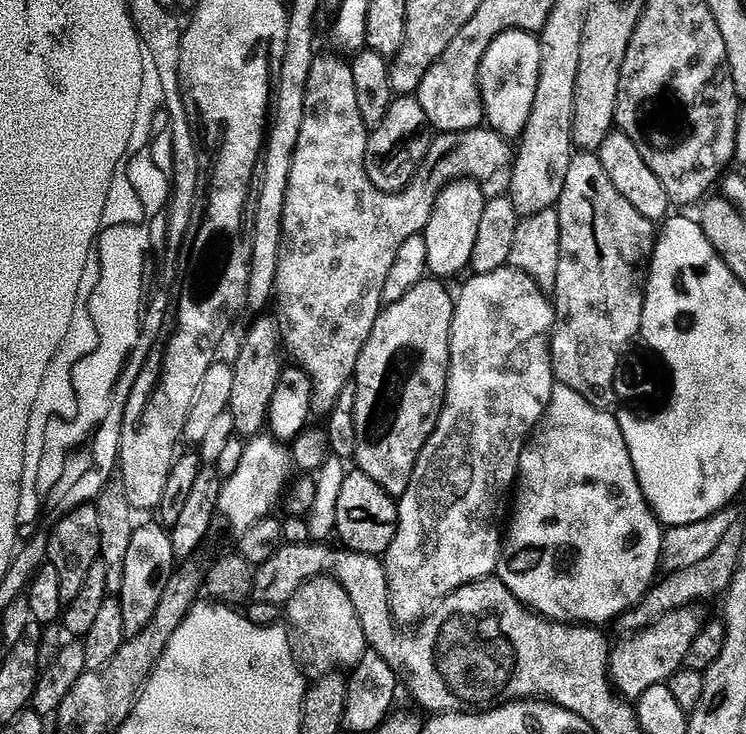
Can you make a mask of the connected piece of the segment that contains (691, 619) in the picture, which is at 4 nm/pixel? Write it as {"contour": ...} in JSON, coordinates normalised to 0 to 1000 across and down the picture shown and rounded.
{"contour":[[[898,831],[874,854],[838,871],[828,883],[822,881],[815,895],[815,920],[824,941],[843,956],[857,955],[871,935],[895,932],[905,916],[917,910],[920,891],[930,880],[930,869],[938,862],[941,845],[928,831]]]}

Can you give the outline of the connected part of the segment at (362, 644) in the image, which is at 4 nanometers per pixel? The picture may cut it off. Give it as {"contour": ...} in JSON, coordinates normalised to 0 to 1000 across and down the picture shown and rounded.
{"contour":[[[441,783],[409,792],[394,815],[386,817],[383,850],[389,857],[391,890],[397,903],[418,929],[446,917],[460,917],[460,910],[476,911],[496,883],[488,868],[480,831],[475,831],[475,820],[469,820],[469,809],[464,809],[460,798]]]}

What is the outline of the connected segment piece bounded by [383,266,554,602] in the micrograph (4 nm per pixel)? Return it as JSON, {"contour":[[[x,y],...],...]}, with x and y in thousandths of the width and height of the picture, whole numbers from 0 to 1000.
{"contour":[[[677,362],[661,369],[665,376],[661,376],[658,371],[646,371],[643,375],[649,377],[649,381],[645,381],[641,373],[634,375],[633,377],[638,387],[631,387],[627,380],[623,380],[618,391],[619,395],[617,398],[617,403],[614,398],[614,402],[610,405],[609,413],[611,416],[611,426],[606,435],[606,459],[603,460],[603,482],[606,486],[603,488],[603,504],[601,505],[601,535],[595,544],[595,559],[590,563],[590,574],[584,582],[584,589],[571,602],[571,608],[566,613],[566,619],[555,635],[555,646],[552,647],[552,655],[544,668],[544,673],[535,677],[534,691],[536,693],[536,710],[534,711],[534,722],[531,723],[528,738],[521,744],[517,756],[513,759],[515,774],[520,779],[520,800],[524,811],[529,813],[529,816],[532,812],[536,817],[579,817],[578,820],[588,820],[594,817],[597,812],[603,811],[605,807],[611,807],[627,796],[635,796],[641,790],[655,789],[655,786],[658,786],[670,772],[670,755],[673,751],[673,714],[670,719],[670,707],[676,703],[676,669],[678,669],[681,663],[685,666],[688,661],[693,658],[697,647],[697,625],[702,617],[705,601],[709,598],[710,591],[718,587],[724,574],[728,572],[729,564],[735,559],[735,550],[740,545],[740,531],[743,527],[743,514],[740,511],[740,481],[737,478],[737,448],[743,441],[743,414],[733,402],[728,409],[724,409],[724,405],[732,401],[731,394],[725,391],[724,387],[713,392],[713,387],[708,387],[708,380],[702,381],[702,377],[708,373],[706,371],[702,369],[700,375],[692,376],[696,368],[697,366],[685,362]]]}

